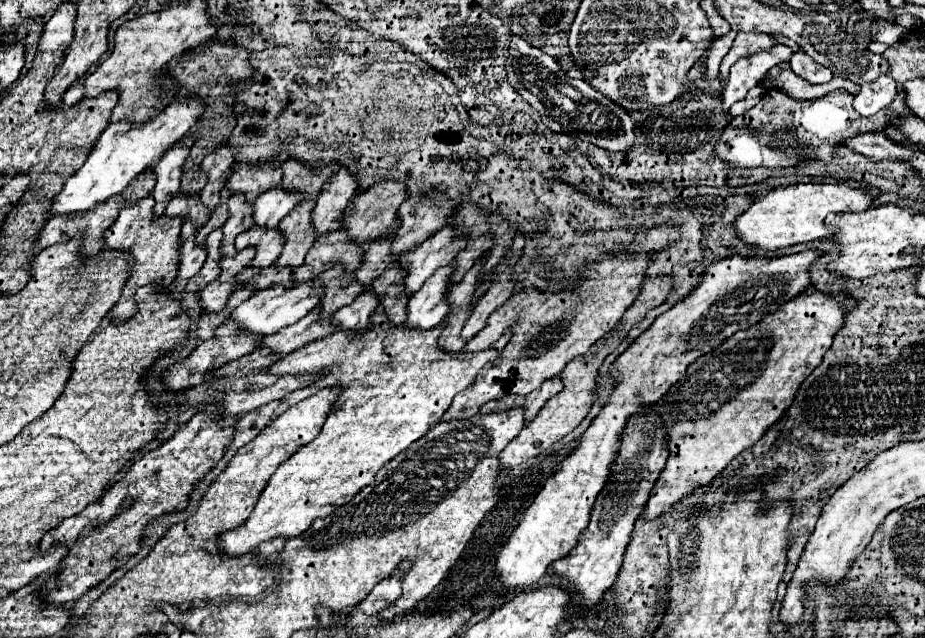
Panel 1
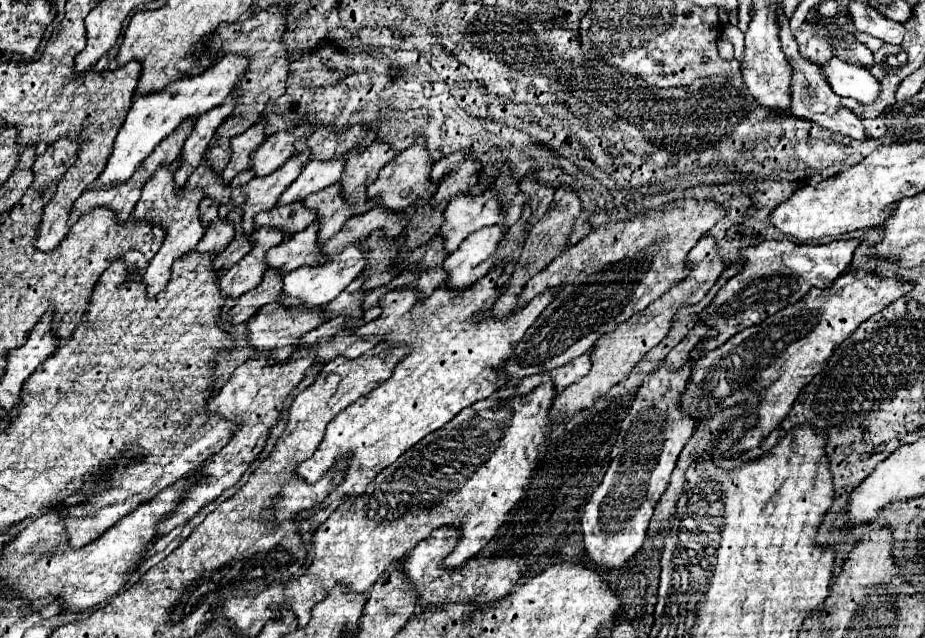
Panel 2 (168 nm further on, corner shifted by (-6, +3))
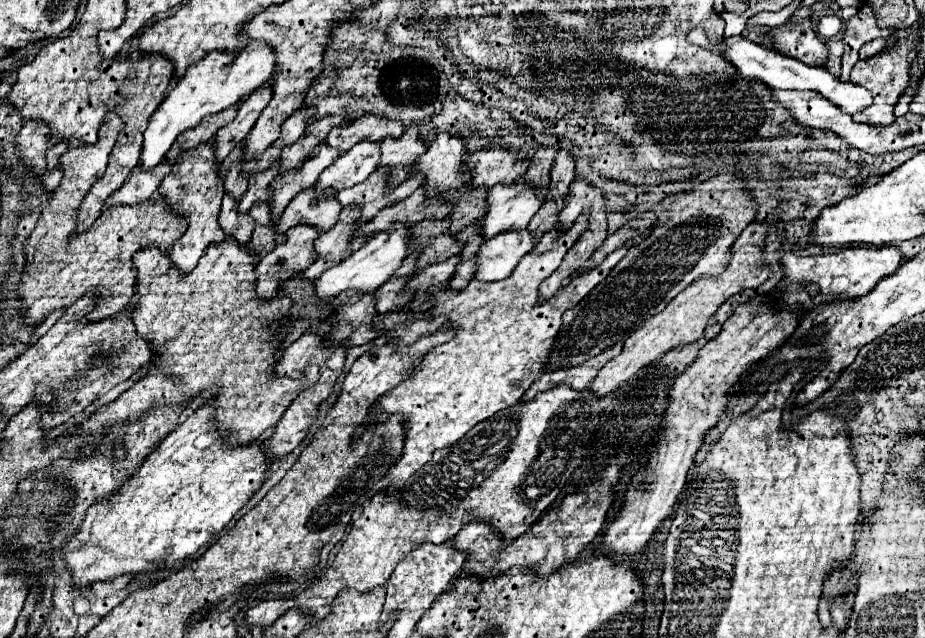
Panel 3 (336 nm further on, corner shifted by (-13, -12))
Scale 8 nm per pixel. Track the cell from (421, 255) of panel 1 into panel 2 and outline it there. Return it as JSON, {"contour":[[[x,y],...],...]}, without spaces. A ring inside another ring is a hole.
{"contour":[[[487,189],[477,197],[459,193],[447,205],[445,223],[439,229],[445,237],[445,251],[453,253],[467,235],[481,227],[503,223],[503,217],[505,211],[501,207],[501,201],[497,199],[495,189]]]}

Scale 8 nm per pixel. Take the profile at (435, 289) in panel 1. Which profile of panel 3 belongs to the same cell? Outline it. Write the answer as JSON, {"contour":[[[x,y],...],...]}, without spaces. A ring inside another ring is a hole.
{"contour":[[[528,230],[502,232],[492,240],[486,240],[476,254],[474,278],[482,282],[504,280],[516,268],[520,258],[536,246],[536,240]]]}

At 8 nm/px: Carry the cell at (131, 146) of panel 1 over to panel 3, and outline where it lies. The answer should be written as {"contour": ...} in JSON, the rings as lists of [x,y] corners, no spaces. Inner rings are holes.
{"contour":[[[252,42],[242,52],[224,54],[224,52],[210,52],[204,60],[192,64],[182,80],[168,92],[168,96],[160,102],[156,112],[152,114],[148,128],[144,132],[142,152],[140,152],[140,168],[152,170],[160,164],[164,154],[170,150],[178,134],[190,130],[200,124],[200,120],[208,114],[218,114],[228,110],[242,100],[246,100],[256,88],[266,84],[274,72],[274,52],[264,42]]]}

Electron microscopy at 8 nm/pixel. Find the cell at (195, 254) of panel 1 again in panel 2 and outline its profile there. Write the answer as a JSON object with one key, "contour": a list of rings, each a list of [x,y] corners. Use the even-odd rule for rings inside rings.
{"contour":[[[205,197],[199,205],[201,209],[201,217],[203,217],[203,225],[205,225],[205,235],[197,245],[199,253],[221,253],[235,235],[235,227],[227,221],[227,219],[219,219],[217,215],[217,201]]]}

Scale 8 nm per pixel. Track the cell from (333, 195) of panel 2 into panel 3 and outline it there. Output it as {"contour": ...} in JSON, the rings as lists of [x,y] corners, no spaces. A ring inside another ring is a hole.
{"contour":[[[378,168],[364,182],[334,194],[342,206],[356,204],[360,208],[362,216],[360,216],[358,226],[372,220],[382,208],[388,208],[388,206],[408,198],[422,184],[422,176],[412,176],[406,182],[402,182],[400,186],[396,186],[392,192],[386,192],[386,176],[384,174],[386,174],[386,168]]]}

